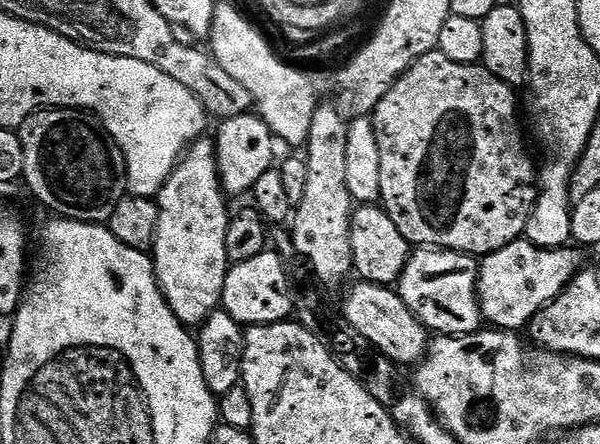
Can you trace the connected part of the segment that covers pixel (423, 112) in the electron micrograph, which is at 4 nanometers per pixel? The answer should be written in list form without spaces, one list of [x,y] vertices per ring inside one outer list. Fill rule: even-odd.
[[[435,51],[410,64],[380,99],[372,114],[380,143],[380,204],[411,246],[485,255],[525,234],[538,201],[540,173],[522,138],[514,93],[515,86],[496,79],[485,65],[452,63],[448,55]]]

